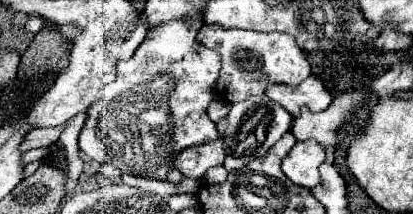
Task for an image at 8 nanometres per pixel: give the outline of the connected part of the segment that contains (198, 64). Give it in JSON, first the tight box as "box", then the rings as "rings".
{"box":[79,19,221,181],"rings":[[[201,19],[169,21],[153,27],[147,39],[137,47],[135,55],[117,63],[117,79],[103,89],[99,101],[87,109],[87,121],[79,133],[79,149],[99,163],[109,163],[123,173],[167,181],[167,173],[173,169],[175,155],[187,147],[211,143],[219,137],[215,123],[207,117],[207,105],[215,97],[215,85],[221,69],[219,53],[197,43]]]}

